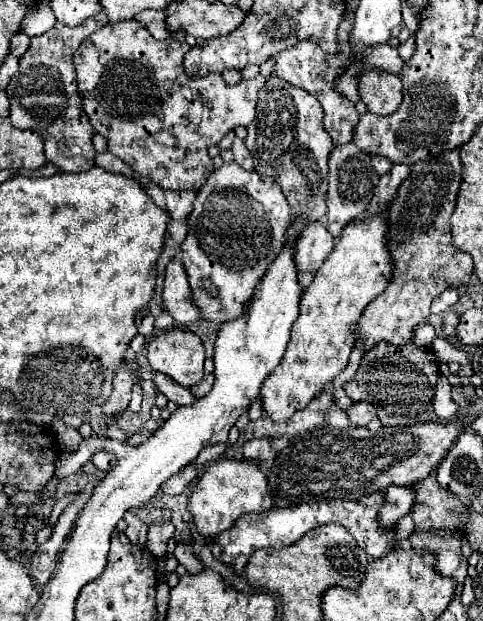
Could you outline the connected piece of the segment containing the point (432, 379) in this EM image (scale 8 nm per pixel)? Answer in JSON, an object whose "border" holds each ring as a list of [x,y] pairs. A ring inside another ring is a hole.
{"border":[[[380,342],[380,346],[374,346],[362,356],[360,368],[356,376],[346,382],[344,392],[354,402],[372,402],[382,426],[414,426],[420,422],[436,422],[432,402],[438,376],[438,362],[430,348],[416,348],[414,342],[402,348]]]}

